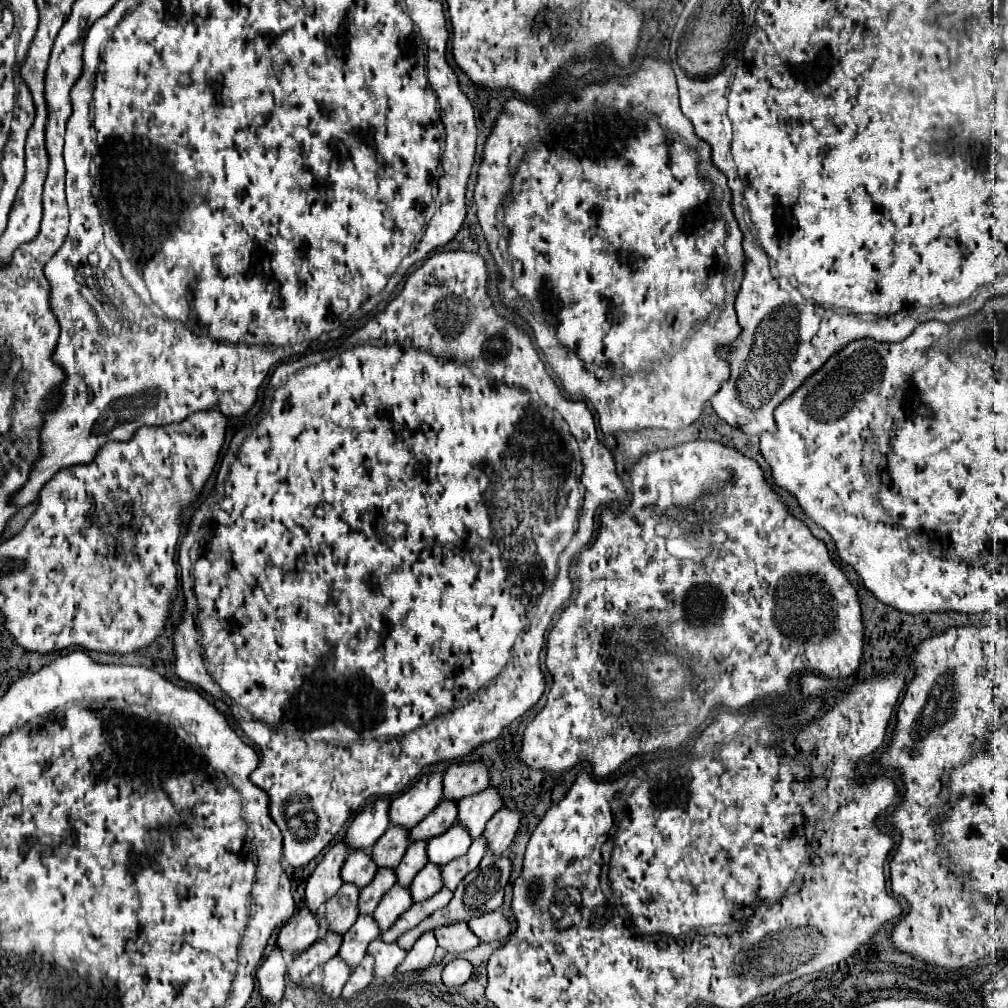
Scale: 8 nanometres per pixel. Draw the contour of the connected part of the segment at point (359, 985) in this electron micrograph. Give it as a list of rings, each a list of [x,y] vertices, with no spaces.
[[[366,955],[366,957],[362,959],[362,963],[352,969],[352,975],[350,975],[350,979],[348,979],[348,983],[346,983],[344,991],[342,991],[342,997],[348,999],[348,997],[352,997],[354,993],[362,991],[362,989],[372,981],[372,977],[374,977],[374,975],[372,975],[372,955]]]

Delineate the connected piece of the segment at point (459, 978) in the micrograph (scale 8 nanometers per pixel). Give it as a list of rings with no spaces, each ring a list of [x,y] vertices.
[[[454,957],[450,959],[444,969],[442,969],[442,981],[444,985],[452,987],[452,985],[462,985],[470,979],[472,975],[472,963],[468,959],[462,959],[462,957]]]

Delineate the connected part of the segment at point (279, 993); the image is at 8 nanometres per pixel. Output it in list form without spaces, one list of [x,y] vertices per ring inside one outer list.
[[[274,947],[270,957],[256,971],[256,979],[260,983],[260,993],[266,1003],[276,1003],[284,997],[286,989],[286,963],[282,957],[282,949]]]

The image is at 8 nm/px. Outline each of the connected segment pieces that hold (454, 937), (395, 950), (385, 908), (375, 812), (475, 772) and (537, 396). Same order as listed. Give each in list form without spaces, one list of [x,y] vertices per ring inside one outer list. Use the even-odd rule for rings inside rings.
[[[464,921],[444,925],[444,927],[436,929],[434,935],[438,939],[438,945],[444,947],[448,953],[454,953],[454,955],[464,953],[464,951],[468,951],[480,943],[480,939],[476,939],[476,935],[472,935],[472,929]]]
[[[380,937],[368,945],[368,953],[372,953],[376,959],[376,965],[374,965],[376,977],[392,975],[396,967],[402,963],[402,959],[406,957],[406,951],[398,943],[384,943]]]
[[[398,883],[384,893],[384,899],[378,903],[374,911],[374,919],[380,925],[380,931],[386,931],[408,907],[412,905],[412,895],[408,895],[408,887],[400,887]]]
[[[376,799],[354,817],[346,831],[346,841],[350,849],[370,849],[384,835],[384,831],[390,827],[388,807],[388,799]]]
[[[482,761],[452,763],[444,773],[444,799],[460,801],[462,797],[480,793],[490,783],[490,769]]]
[[[446,251],[446,252],[438,252],[430,256],[428,260],[424,261],[421,265],[422,267],[418,267],[412,275],[408,275],[408,279],[406,279],[406,283],[404,283],[404,289],[400,291],[400,295],[398,295],[398,299],[394,299],[394,301],[390,301],[386,307],[384,307],[384,311],[378,311],[364,327],[360,327],[356,329],[356,333],[354,333],[354,339],[356,341],[368,341],[362,343],[362,345],[356,345],[356,347],[352,347],[352,349],[339,348],[337,353],[340,355],[334,355],[332,359],[324,359],[324,361],[320,361],[320,363],[314,363],[314,365],[306,365],[306,367],[302,367],[300,371],[296,371],[294,375],[290,375],[280,387],[276,387],[274,389],[274,397],[272,397],[272,405],[270,405],[270,411],[266,413],[266,417],[254,427],[254,431],[244,439],[244,443],[242,443],[242,447],[240,447],[240,451],[238,451],[238,455],[236,455],[236,461],[232,463],[232,467],[230,467],[230,473],[228,473],[228,479],[226,479],[226,483],[224,483],[224,493],[222,493],[222,497],[218,499],[218,503],[216,503],[216,507],[214,509],[210,509],[210,505],[208,503],[202,503],[198,509],[195,509],[194,515],[188,524],[188,529],[186,531],[183,539],[182,545],[180,545],[180,551],[178,551],[178,565],[180,565],[180,581],[182,581],[182,595],[184,595],[184,611],[182,611],[182,621],[176,625],[176,633],[174,633],[174,657],[176,657],[176,661],[174,661],[174,667],[176,667],[176,675],[182,679],[182,681],[186,681],[186,683],[192,683],[192,685],[198,685],[198,687],[202,687],[206,693],[210,693],[212,697],[216,697],[216,699],[224,699],[224,701],[228,701],[226,699],[226,695],[224,693],[228,693],[228,697],[230,699],[234,699],[238,705],[242,705],[244,709],[248,709],[250,713],[252,713],[252,717],[250,715],[242,715],[242,711],[240,711],[240,707],[238,705],[232,705],[230,703],[230,707],[234,709],[234,717],[236,717],[236,721],[240,723],[240,727],[244,729],[244,733],[254,741],[254,745],[256,747],[260,747],[258,751],[260,751],[260,763],[258,763],[258,767],[252,771],[252,775],[250,775],[250,781],[256,785],[256,787],[260,787],[262,791],[266,791],[268,793],[268,797],[270,797],[270,817],[274,819],[274,823],[278,825],[278,829],[282,831],[282,837],[284,837],[284,847],[282,847],[282,853],[284,853],[284,859],[292,865],[292,867],[302,867],[302,865],[306,865],[306,863],[310,863],[336,835],[338,835],[338,831],[342,829],[342,825],[348,821],[348,817],[352,815],[352,811],[358,811],[358,807],[362,807],[368,799],[374,799],[374,797],[390,797],[390,795],[398,795],[398,793],[402,793],[406,787],[408,787],[408,783],[416,777],[416,775],[420,775],[420,771],[424,769],[424,767],[428,767],[428,765],[432,765],[432,763],[440,763],[440,761],[444,761],[444,759],[462,759],[462,757],[466,757],[474,747],[478,747],[480,743],[486,743],[486,741],[492,741],[492,739],[496,739],[500,733],[502,733],[502,729],[506,727],[506,725],[510,725],[514,719],[518,719],[520,715],[524,715],[540,697],[542,697],[542,693],[544,693],[544,689],[546,689],[546,679],[544,679],[544,673],[542,673],[542,667],[540,667],[540,649],[542,649],[542,643],[544,643],[544,633],[546,633],[546,629],[548,629],[548,625],[550,625],[550,621],[552,621],[552,617],[554,617],[554,613],[570,599],[570,595],[572,595],[572,579],[570,579],[570,565],[572,565],[572,557],[576,555],[576,553],[580,553],[582,549],[586,549],[586,545],[592,541],[592,535],[594,535],[594,521],[596,521],[596,515],[598,515],[598,511],[604,507],[604,505],[612,505],[612,503],[624,503],[624,499],[626,499],[626,485],[622,483],[622,479],[620,479],[620,475],[618,475],[618,471],[616,471],[616,461],[614,461],[614,453],[606,447],[606,445],[602,445],[600,441],[598,441],[598,437],[596,437],[596,423],[594,422],[594,415],[598,414],[598,411],[594,409],[594,405],[592,405],[592,401],[590,399],[586,399],[584,395],[570,395],[566,389],[564,389],[564,385],[562,385],[561,381],[554,381],[550,375],[548,375],[548,371],[544,369],[544,363],[542,363],[542,359],[538,357],[538,353],[536,353],[536,349],[534,349],[534,345],[532,345],[532,341],[530,341],[530,337],[524,337],[524,333],[512,323],[512,321],[508,321],[508,319],[504,319],[504,317],[500,317],[498,313],[496,313],[496,309],[494,309],[494,301],[492,301],[492,297],[488,295],[488,279],[490,279],[490,275],[488,275],[488,265],[486,265],[486,261],[478,255],[478,253],[468,253],[468,251]],[[208,526],[208,533],[206,533],[206,537],[202,537],[202,527]],[[196,544],[196,551],[200,553],[198,555],[198,559],[194,561],[194,589],[192,589],[192,561],[190,561],[190,551],[191,547]],[[200,645],[202,645],[202,651],[204,651],[204,657],[206,657],[206,665],[208,665],[208,669],[202,663],[202,653],[200,653]],[[186,649],[194,649],[192,651],[192,655],[184,655],[184,651]]]

